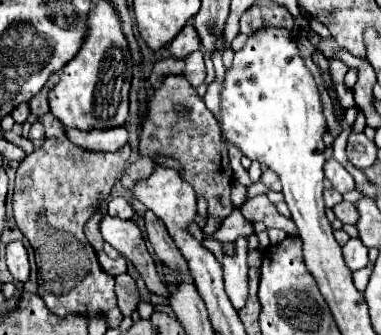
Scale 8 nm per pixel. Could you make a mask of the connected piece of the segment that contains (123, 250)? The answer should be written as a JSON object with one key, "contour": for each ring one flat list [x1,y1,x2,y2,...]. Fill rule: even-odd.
{"contour":[[105,215,101,221,101,235,113,249,117,249,127,261,131,261,135,265,135,269,139,271,141,279,145,281,145,285,151,293,169,297,167,285,161,283,155,263,145,247,143,233,135,221,123,221,119,217]]}

